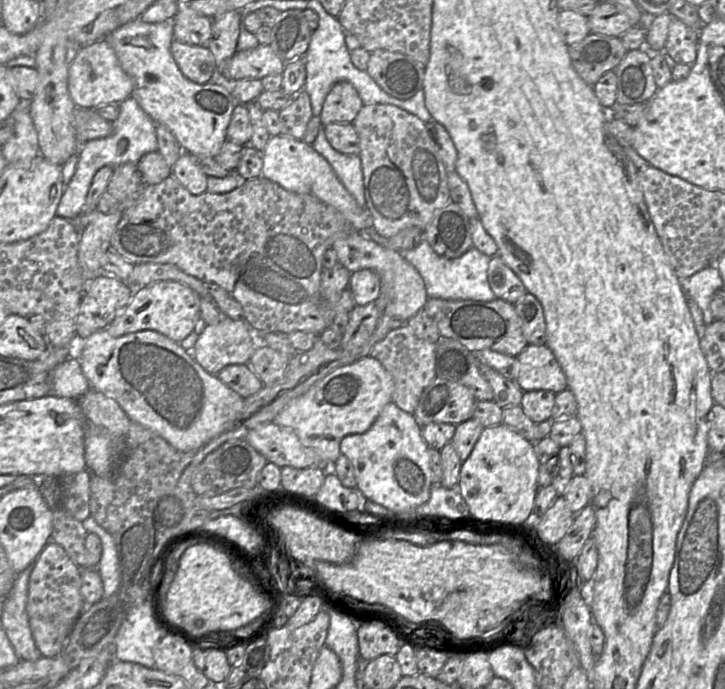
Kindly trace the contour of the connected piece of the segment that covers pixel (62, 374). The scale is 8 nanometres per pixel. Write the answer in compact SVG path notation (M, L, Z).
M68 358L53 371L51 394L78 399L91 388L77 359Z

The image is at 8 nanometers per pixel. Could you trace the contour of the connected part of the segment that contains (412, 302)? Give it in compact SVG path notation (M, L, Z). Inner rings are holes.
M358 231L336 239L331 248L336 252L338 262L351 273L370 269L378 274L381 290L375 303L380 311L380 317L386 308L386 312L395 319L407 322L423 309L429 298L423 278L400 252L380 245ZM386 302L388 302L387 306Z

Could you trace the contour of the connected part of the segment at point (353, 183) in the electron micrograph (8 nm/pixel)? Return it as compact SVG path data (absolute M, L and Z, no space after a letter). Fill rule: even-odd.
M323 125L319 128L316 139L311 146L326 159L337 178L358 205L365 207L363 174L359 155L336 151L327 141Z

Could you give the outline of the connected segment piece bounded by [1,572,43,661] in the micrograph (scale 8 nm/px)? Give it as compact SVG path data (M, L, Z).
M17 574L11 591L4 600L1 626L19 661L36 661L43 657L34 641L26 613L27 581L25 574Z

